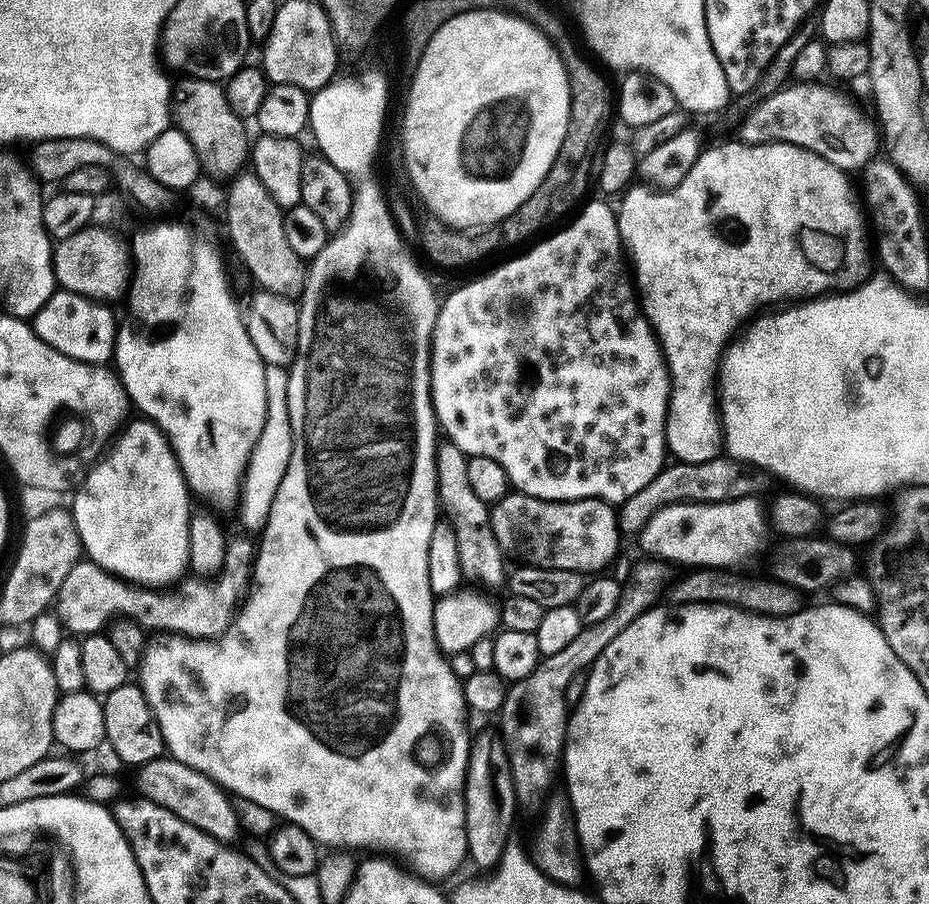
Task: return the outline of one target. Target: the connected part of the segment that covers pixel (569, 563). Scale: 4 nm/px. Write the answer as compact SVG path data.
M512 490L497 504L491 505L490 511L494 538L498 542L500 551L505 557L517 556L520 559L517 561L534 568L574 570L585 574L596 574L607 569L604 567L615 558L616 551L622 543L617 509L605 500L543 500Z

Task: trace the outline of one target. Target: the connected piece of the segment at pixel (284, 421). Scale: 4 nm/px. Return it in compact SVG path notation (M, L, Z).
M279 364L265 367L266 382L266 416L262 432L248 458L248 465L242 475L238 509L240 520L249 528L249 533L259 533L268 522L268 515L274 502L274 494L278 494L278 485L282 482L282 474L286 474L286 466L292 453L292 431L290 430L290 410L288 409L288 370Z

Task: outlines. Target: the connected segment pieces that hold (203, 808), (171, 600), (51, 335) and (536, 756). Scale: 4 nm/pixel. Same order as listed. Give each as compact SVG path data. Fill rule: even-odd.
M171 758L151 760L149 764L139 765L137 772L140 773L136 776L136 782L143 799L170 810L170 814L178 814L178 818L190 822L190 826L198 826L198 830L210 834L215 840L232 842L230 840L236 835L241 835L235 803L229 793L206 774Z
M247 535L244 536L237 540L228 540L223 567L211 578L192 574L188 576L189 580L181 579L167 590L157 590L152 586L141 586L122 580L99 564L81 558L76 561L70 574L66 574L62 586L56 592L56 616L69 633L80 638L103 633L109 625L119 620L131 621L149 633L175 634L180 638L195 638L197 641L207 642L219 638L233 627L234 617L254 576L254 544L247 540Z
M56 290L36 312L34 327L38 335L54 350L84 364L104 366L113 359L118 331L118 320L112 317L108 308L111 307L107 303L92 300L88 296Z
M645 560L646 562L640 563L632 572L628 582L627 580L623 583L622 591L620 594L620 601L618 602L618 606L615 607L614 614L610 614L610 618L606 620L606 622L598 622L597 624L590 624L584 627L581 627L580 633L578 634L578 638L574 638L574 642L569 642L567 646L565 646L562 650L558 650L558 654L550 654L549 656L543 657L541 659L540 664L537 668L533 670L526 678L522 678L521 680L515 681L505 691L504 693L504 705L500 707L498 713L498 719L500 719L500 732L499 735L502 737L504 742L504 751L508 756L508 770L512 775L512 782L514 784L514 790L516 791L516 802L517 805L521 809L524 808L532 808L535 804L543 805L545 803L544 795L547 794L548 791L552 788L552 783L555 780L558 780L558 773L562 768L562 757L564 754L564 735L568 733L568 718L570 715L570 705L568 702L568 687L570 686L570 682L574 677L581 675L585 670L591 668L592 664L595 660L602 654L602 650L606 650L606 646L610 646L610 642L614 642L614 638L618 638L618 634L622 630L626 630L626 626L630 626L630 622L634 622L634 618L638 618L643 612L648 611L649 608L653 607L653 604L657 601L655 600L660 592L663 591L665 584L667 583L668 577L666 578L666 568L667 565L660 560Z

